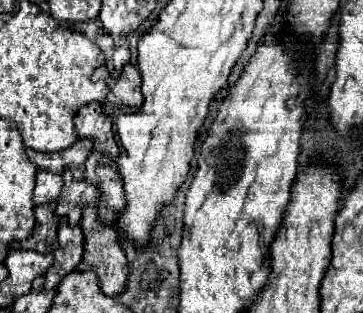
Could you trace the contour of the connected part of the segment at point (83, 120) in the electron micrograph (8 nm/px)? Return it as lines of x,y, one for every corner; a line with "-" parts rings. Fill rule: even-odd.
92,102
80,108
74,122
80,138
92,138
94,142
98,142
98,152
104,152
104,154
118,152
118,144
112,132
112,120
110,116
104,114
100,102

